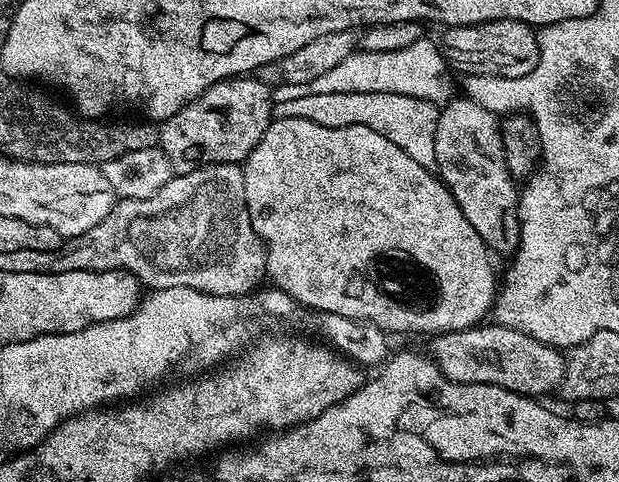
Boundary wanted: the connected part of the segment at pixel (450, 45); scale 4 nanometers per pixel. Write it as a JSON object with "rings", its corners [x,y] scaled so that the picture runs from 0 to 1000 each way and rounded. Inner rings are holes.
{"rings":[[[792,41],[782,50],[722,58],[717,68],[712,106],[724,135],[750,141],[767,158],[842,162],[871,127],[871,77],[866,60],[848,46]]]}

